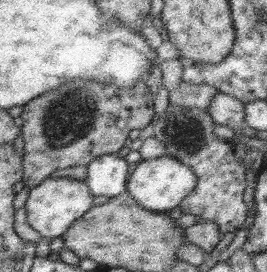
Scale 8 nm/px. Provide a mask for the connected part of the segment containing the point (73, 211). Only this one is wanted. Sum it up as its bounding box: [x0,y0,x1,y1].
[25,176,96,240]

